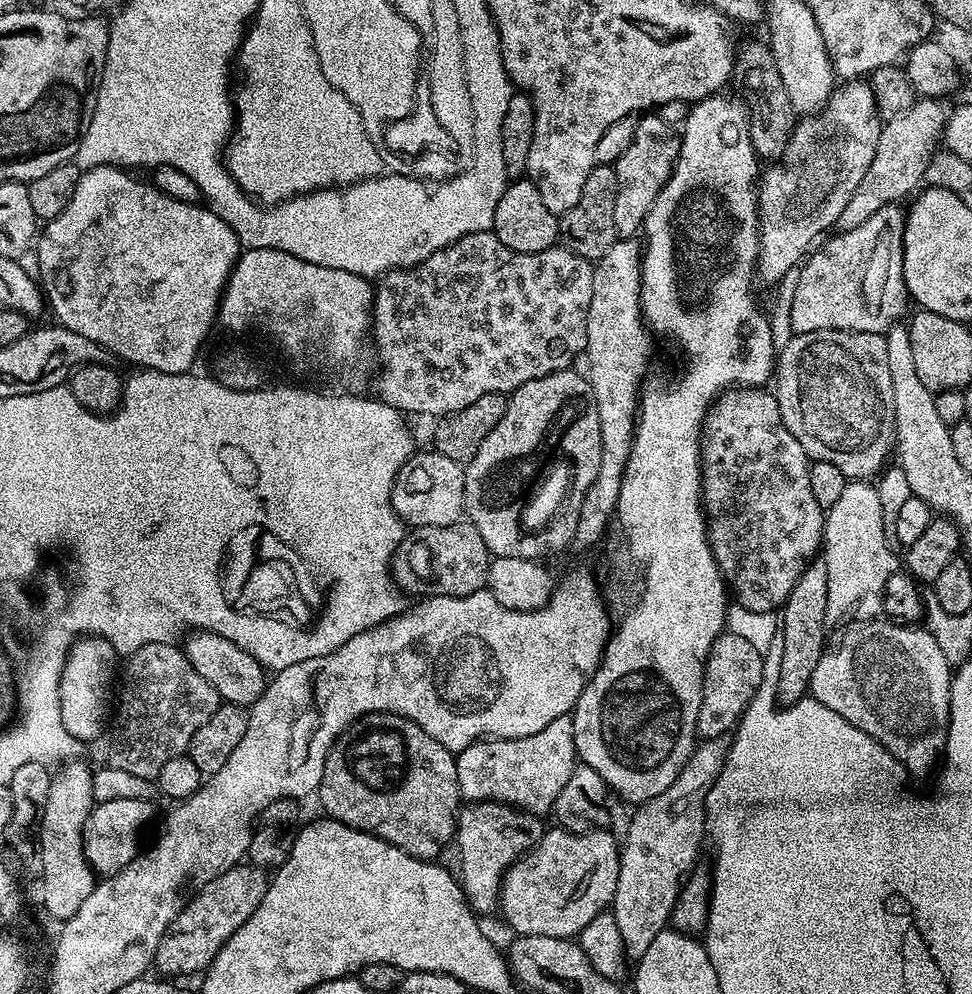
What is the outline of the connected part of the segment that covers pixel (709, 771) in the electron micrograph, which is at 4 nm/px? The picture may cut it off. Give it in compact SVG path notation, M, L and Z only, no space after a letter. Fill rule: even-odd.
M724 738L697 743L692 757L669 788L636 808L629 836L622 843L618 886L610 905L629 961L638 962L650 950L650 942L669 927L680 886L693 871L700 843L706 840L706 794L710 794L718 774L722 774L728 745Z

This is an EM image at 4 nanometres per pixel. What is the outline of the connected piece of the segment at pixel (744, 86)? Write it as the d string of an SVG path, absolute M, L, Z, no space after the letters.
M767 43L741 47L736 54L734 80L735 83L740 83L740 88L744 91L742 100L748 110L750 142L757 157L764 162L779 161L788 149L788 137L792 135L794 127L794 113L786 94L786 86L782 86L782 74L778 74L771 47Z

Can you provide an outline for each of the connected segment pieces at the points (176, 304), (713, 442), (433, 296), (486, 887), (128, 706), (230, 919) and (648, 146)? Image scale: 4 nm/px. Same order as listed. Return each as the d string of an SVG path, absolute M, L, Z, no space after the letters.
M111 164L101 168L89 168L81 175L78 186L74 190L74 198L70 198L66 210L62 210L62 214L47 221L39 233L38 243L35 245L35 248L37 247L36 260L40 263L38 280L46 293L50 312L52 308L53 314L60 316L59 323L63 327L82 334L82 338L90 338L90 342L98 342L102 347L108 349L113 357L120 359L121 356L122 359L136 364L132 366L139 366L141 369L153 372L187 372L193 367L191 364L196 360L196 351L199 350L200 343L207 338L212 323L214 325L217 323L221 296L237 257L242 252L242 245L234 234L234 230L230 230L230 226L222 222L222 218L218 218L218 214L214 214L211 208L201 206L199 203L178 202L162 194L151 183L143 184L142 181L135 180L134 177L128 175L132 174Z
M739 386L729 388L727 392L721 392L716 398L716 403L708 410L704 417L704 426L702 429L702 439L700 442L700 475L702 477L702 503L704 506L704 518L708 521L708 541L710 550L714 554L714 562L718 570L724 576L724 583L730 589L735 603L740 608L752 611L766 611L775 613L783 609L786 598L790 590L794 590L794 582L802 578L808 564L817 559L818 553L822 548L824 539L824 517L826 510L818 506L814 494L810 491L810 470L808 469L810 458L802 450L798 438L786 430L782 422L780 407L776 401L775 395L763 387L741 388Z
M491 230L466 234L460 240L454 241L453 244L448 244L442 250L430 254L430 258L426 258L414 268L398 268L395 272L385 272L379 283L375 285L370 333L371 339L374 341L374 352L378 357L378 374L380 370L378 398L383 404L397 408L402 414L413 412L416 416L439 418L470 406L470 402L482 398L482 394L494 394L495 392L511 394L526 382L534 382L552 372L571 369L575 365L572 363L575 362L576 355L579 352L581 355L588 347L586 318L590 314L590 298L593 295L593 261L582 258L563 246L553 246L534 254L515 252L510 250L510 246L498 243L496 233Z
M482 800L479 802L468 802L461 807L456 818L456 834L454 847L462 854L462 870L458 877L460 887L464 889L464 898L473 912L496 912L500 907L500 887L508 868L515 860L519 860L525 852L531 852L541 840L546 831L541 817L533 812L521 812L512 804L500 804L497 800Z
M175 643L144 644L141 649L127 657L128 665L123 665L124 685L120 688L120 709L114 712L116 729L112 732L112 741L108 744L107 763L118 770L130 770L130 774L138 774L138 778L152 780L162 766L175 756L185 755L198 730L210 722L222 703L214 686L210 686L202 678L194 666L188 661L185 653Z
M241 862L203 885L200 893L176 913L170 930L164 933L156 950L155 971L168 978L180 978L176 976L184 976L187 972L200 974L208 969L218 950L222 950L228 939L247 922L250 914L258 910L258 902L262 902L270 883L269 877L264 875L265 869Z
M645 114L640 117L638 126L622 154L616 159L615 169L618 178L618 198L614 198L614 230L621 240L633 239L643 229L644 219L654 206L654 198L666 186L676 165L680 137L677 129L672 129L660 114Z

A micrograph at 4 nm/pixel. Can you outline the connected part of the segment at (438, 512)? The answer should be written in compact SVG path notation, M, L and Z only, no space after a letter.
M417 451L400 468L392 487L392 509L400 515L405 525L412 528L450 528L453 524L461 523L465 515L465 465L454 462L454 458L446 458L446 454L441 452L427 451Z

